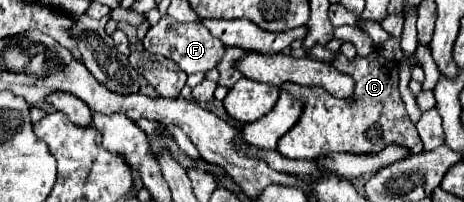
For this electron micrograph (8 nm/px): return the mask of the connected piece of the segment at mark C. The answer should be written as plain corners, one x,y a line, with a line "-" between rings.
374,49
374,53
360,57
356,55
352,61
348,61
344,55
336,55
334,61
330,61
332,67
336,67
340,73
350,75
354,79
354,93
352,93
352,101
350,99
336,99
332,97
326,89
322,87
302,87
296,83
284,83
282,89
288,91
294,99
300,99
302,103
302,115
296,121
296,125
278,141
278,151
284,157
290,159
314,159
318,155
328,155
328,153
372,153
372,151
380,151
384,145
388,143
398,143
404,147
414,147
420,137
416,133
416,125
410,121
404,103
400,99
400,91
398,91
398,63
394,61
386,61
384,55

